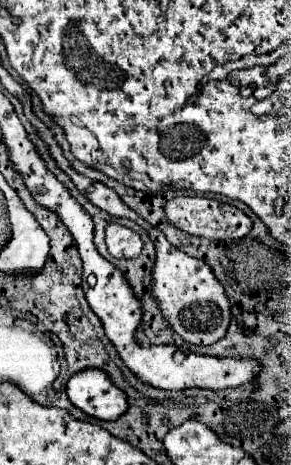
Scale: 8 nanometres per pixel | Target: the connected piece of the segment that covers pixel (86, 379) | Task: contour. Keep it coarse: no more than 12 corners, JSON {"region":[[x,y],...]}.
{"region":[[100,369],[66,383],[74,407],[116,421],[126,395]]}

